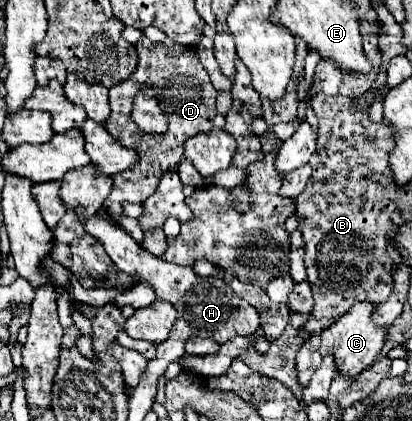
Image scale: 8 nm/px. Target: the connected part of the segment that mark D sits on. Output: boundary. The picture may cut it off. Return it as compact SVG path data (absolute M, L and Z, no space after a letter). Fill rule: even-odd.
M141 38L135 45L136 53L138 53L138 67L130 79L126 79L110 89L110 109L112 111L110 111L110 117L106 119L106 129L114 137L118 137L122 141L122 145L138 149L140 159L128 171L114 175L112 193L106 197L106 201L100 209L100 213L110 221L116 221L116 217L122 215L122 205L120 205L122 201L142 203L154 193L160 177L168 169L174 169L180 163L180 159L184 155L184 143L188 137L202 133L202 131L210 131L214 127L212 119L214 119L214 105L216 105L218 91L212 87L206 69L198 61L196 51L188 49L186 45L178 45L170 39L157 44L148 38ZM146 87L156 91L158 103L162 105L162 111L168 117L166 133L158 133L158 135L142 133L134 125L134 119L130 117L134 97Z

